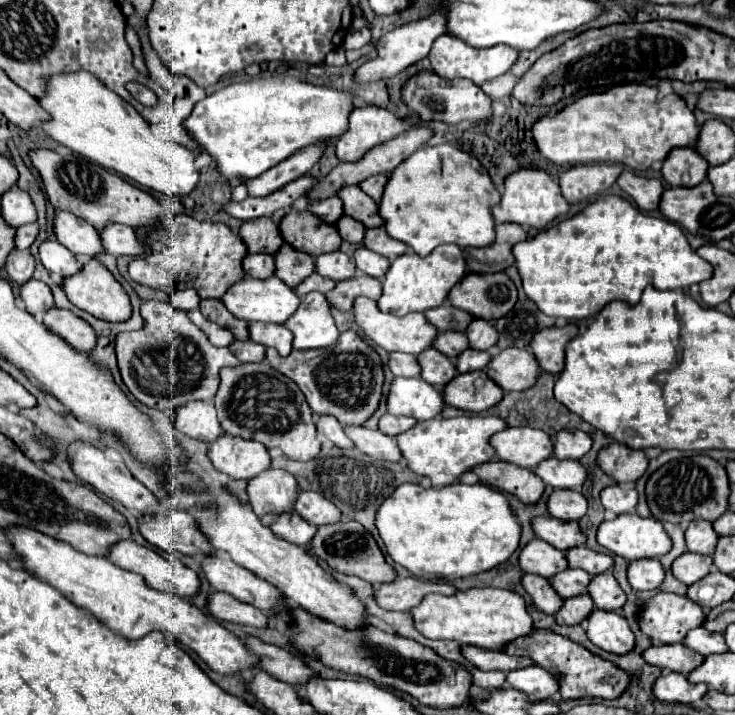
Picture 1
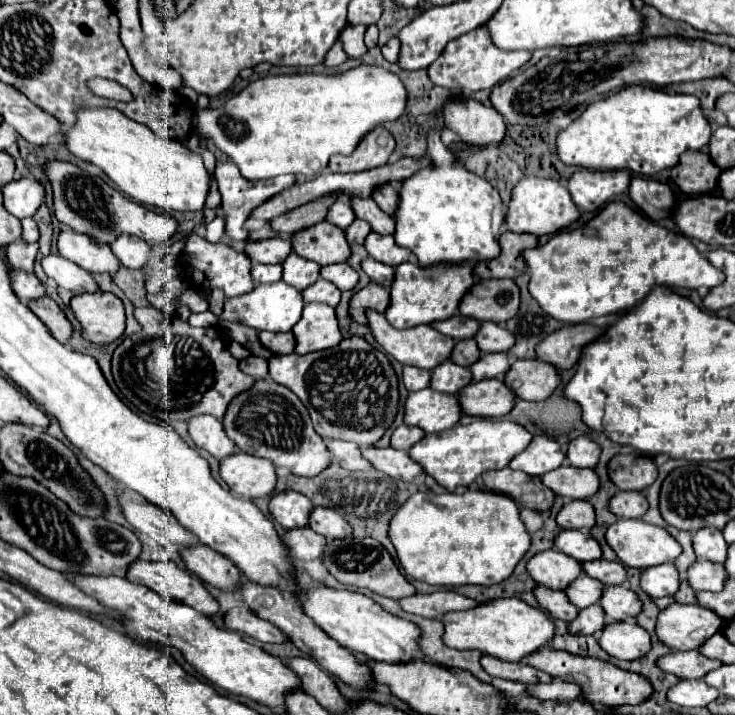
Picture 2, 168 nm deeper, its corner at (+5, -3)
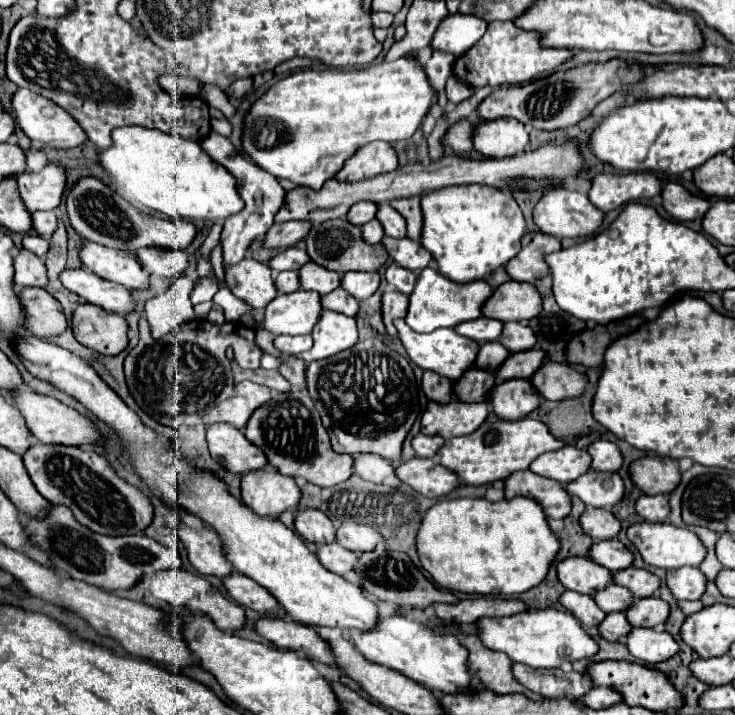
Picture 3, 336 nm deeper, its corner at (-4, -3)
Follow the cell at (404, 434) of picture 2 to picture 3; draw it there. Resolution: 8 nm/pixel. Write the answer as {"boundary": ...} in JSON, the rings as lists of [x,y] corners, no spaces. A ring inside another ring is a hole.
{"boundary":[[[418,434],[412,440],[412,448],[416,450],[418,458],[434,458],[438,454],[438,450],[442,448],[444,438],[442,436],[426,436],[426,434]]]}

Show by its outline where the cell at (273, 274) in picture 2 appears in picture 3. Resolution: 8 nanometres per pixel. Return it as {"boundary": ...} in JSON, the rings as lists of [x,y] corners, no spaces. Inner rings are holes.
{"boundary":[[[278,272],[276,274],[276,288],[278,294],[288,294],[288,292],[296,292],[300,288],[300,278],[298,272]]]}

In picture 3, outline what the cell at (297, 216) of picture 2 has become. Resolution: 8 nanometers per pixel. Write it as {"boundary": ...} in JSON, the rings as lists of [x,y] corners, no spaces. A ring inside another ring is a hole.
{"boundary":[[[284,222],[284,224],[274,224],[266,236],[262,246],[264,248],[290,248],[296,242],[300,242],[302,238],[306,238],[306,234],[310,232],[310,224],[308,222]]]}

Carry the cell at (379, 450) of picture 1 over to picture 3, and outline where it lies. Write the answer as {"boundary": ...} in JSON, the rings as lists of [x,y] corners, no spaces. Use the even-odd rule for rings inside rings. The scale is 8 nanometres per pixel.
{"boundary":[[[414,458],[396,468],[398,478],[412,486],[418,494],[442,498],[460,486],[460,478],[444,468],[436,458]]]}

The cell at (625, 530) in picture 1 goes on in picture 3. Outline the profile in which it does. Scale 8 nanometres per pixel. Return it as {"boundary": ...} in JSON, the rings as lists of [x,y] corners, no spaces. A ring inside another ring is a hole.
{"boundary":[[[640,522],[640,524],[634,524],[626,530],[630,542],[638,548],[638,552],[642,554],[644,562],[646,564],[652,564],[652,566],[658,566],[658,568],[666,568],[666,570],[672,570],[672,568],[682,568],[682,566],[700,566],[702,560],[706,558],[706,546],[702,544],[702,540],[686,530],[686,528],[676,528],[668,522]]]}

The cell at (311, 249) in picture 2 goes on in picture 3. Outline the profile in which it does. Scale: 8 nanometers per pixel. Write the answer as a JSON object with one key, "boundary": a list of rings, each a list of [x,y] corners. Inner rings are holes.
{"boundary":[[[344,218],[326,220],[324,224],[314,224],[308,238],[306,238],[306,252],[312,258],[312,262],[316,262],[318,266],[322,266],[326,270],[340,272],[340,274],[346,274],[350,270],[376,272],[388,260],[388,252],[382,244],[376,244],[376,246],[366,244],[362,238],[360,226],[354,226]]]}

